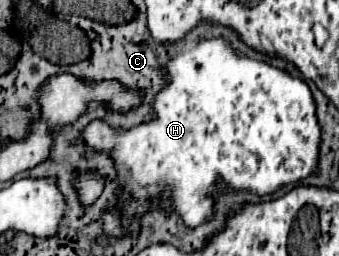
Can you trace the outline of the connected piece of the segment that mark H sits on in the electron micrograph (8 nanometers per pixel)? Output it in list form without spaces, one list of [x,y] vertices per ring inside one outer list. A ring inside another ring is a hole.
[[[222,39],[202,41],[194,49],[180,53],[168,61],[168,73],[172,75],[172,83],[154,103],[158,115],[154,121],[122,133],[110,129],[102,121],[94,121],[82,131],[88,145],[104,149],[116,159],[126,187],[134,193],[134,203],[126,207],[124,219],[120,219],[116,211],[104,215],[106,235],[136,235],[138,215],[148,207],[148,195],[162,195],[168,209],[178,211],[188,227],[196,227],[212,213],[212,201],[208,195],[218,175],[232,189],[250,189],[258,195],[266,195],[274,193],[284,183],[296,183],[316,171],[320,127],[316,121],[312,93],[302,79],[296,79],[264,61],[238,57]],[[132,215],[136,215],[134,221],[130,221]]]

